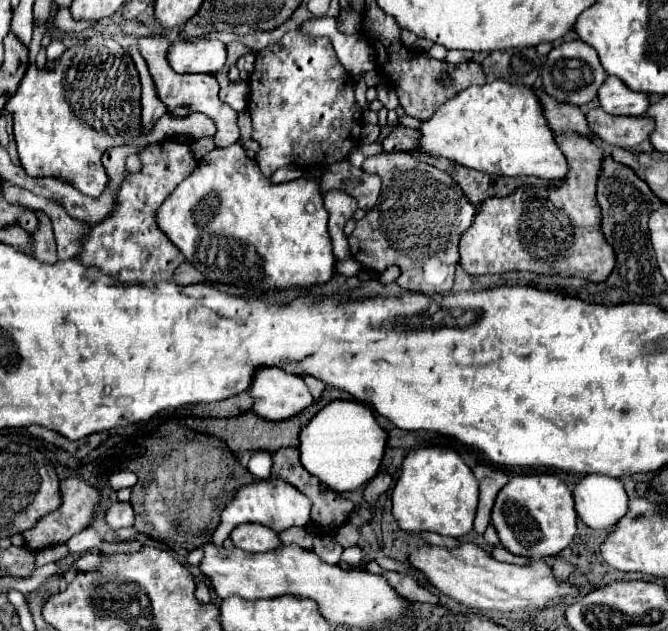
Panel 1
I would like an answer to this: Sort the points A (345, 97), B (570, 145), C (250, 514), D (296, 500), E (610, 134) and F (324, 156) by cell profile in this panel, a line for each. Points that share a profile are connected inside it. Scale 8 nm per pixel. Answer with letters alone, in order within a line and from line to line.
A F
B
C D
E

